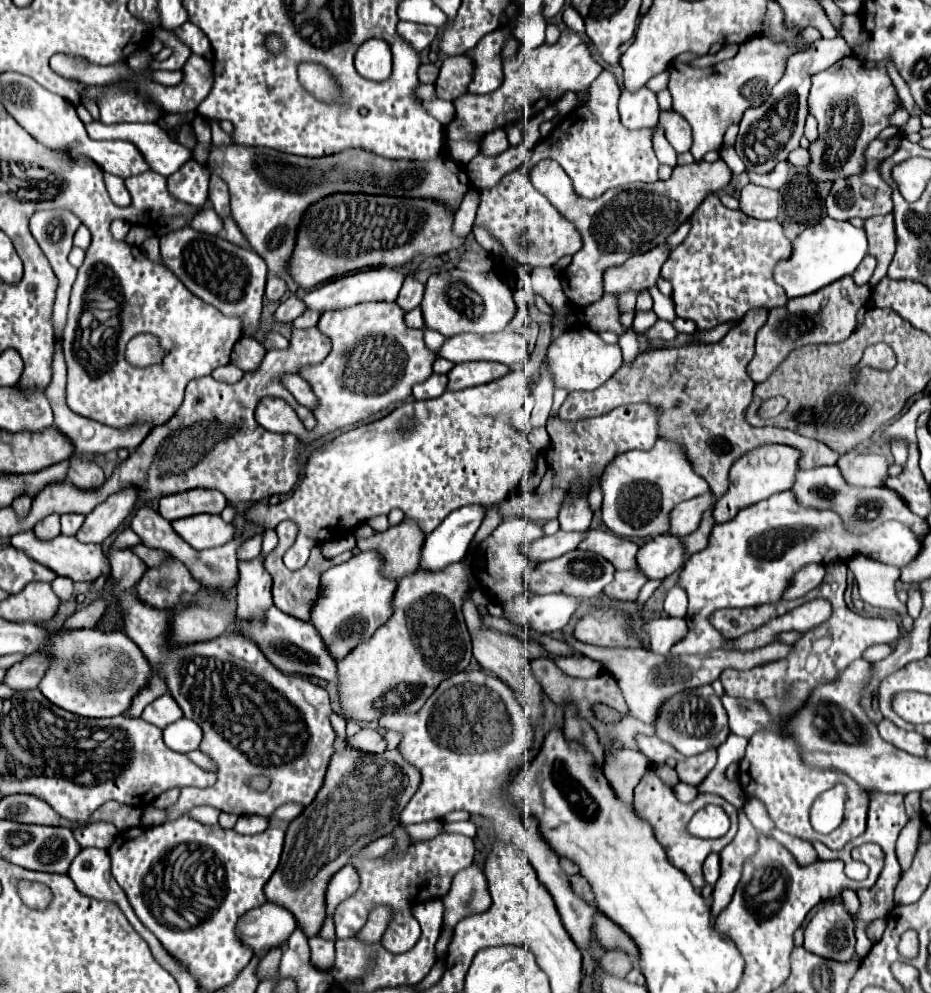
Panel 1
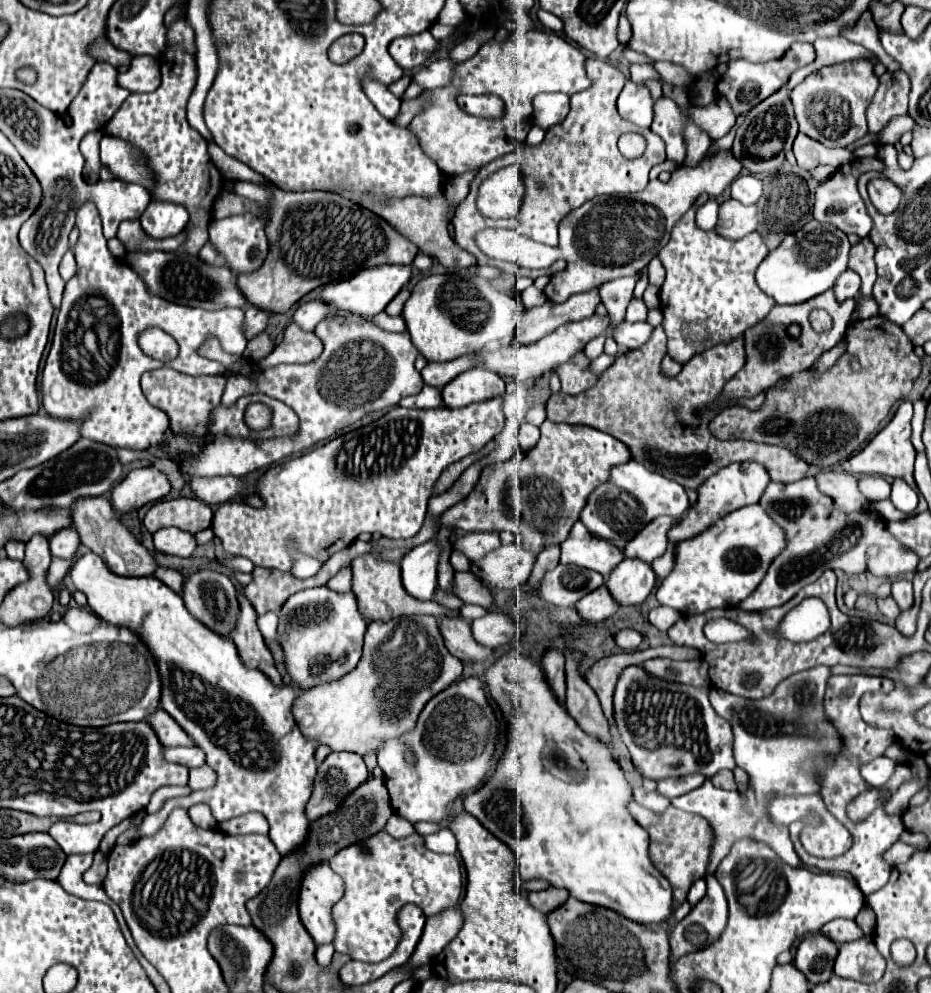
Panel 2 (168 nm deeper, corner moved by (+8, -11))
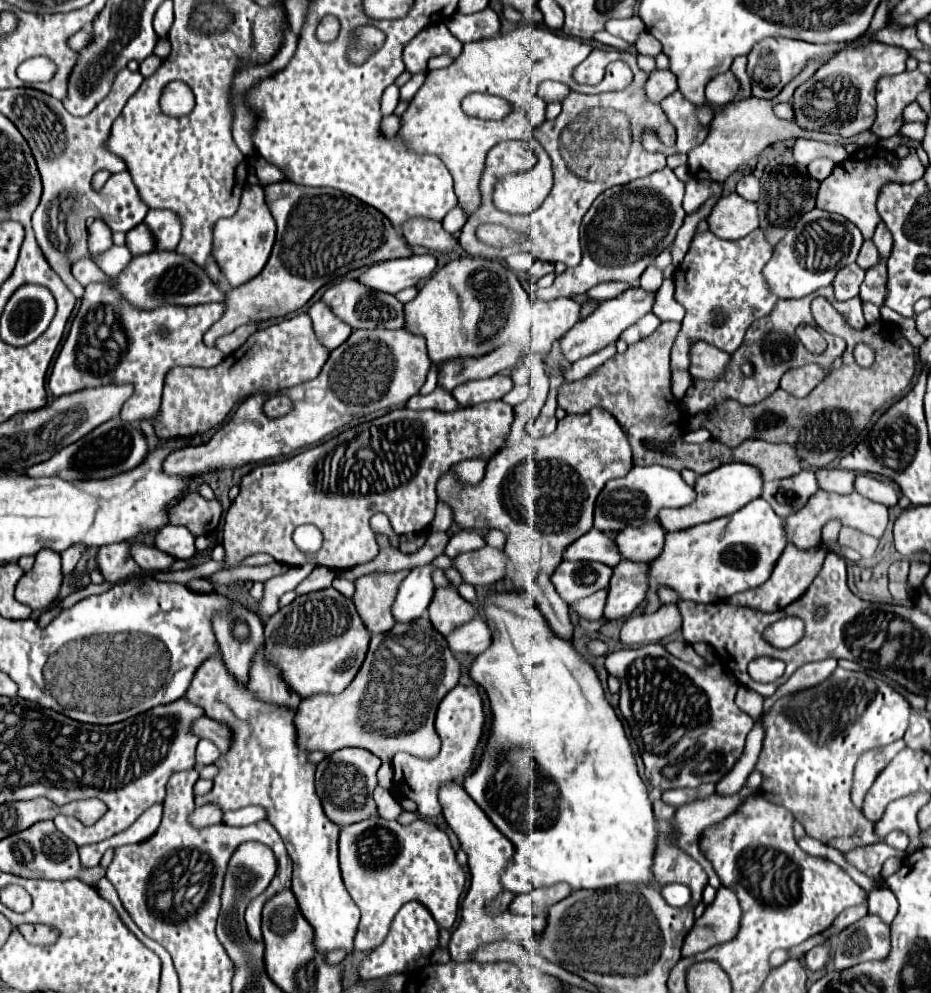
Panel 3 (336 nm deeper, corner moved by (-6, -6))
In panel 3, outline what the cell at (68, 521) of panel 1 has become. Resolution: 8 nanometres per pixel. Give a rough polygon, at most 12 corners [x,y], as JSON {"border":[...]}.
{"border":[[78,543],[62,553],[64,575],[74,567],[84,555],[86,547]]}

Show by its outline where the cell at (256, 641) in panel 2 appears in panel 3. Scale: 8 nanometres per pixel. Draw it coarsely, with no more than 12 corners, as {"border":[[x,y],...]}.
{"border":[[264,645],[252,657],[248,687],[272,703],[300,705],[282,671],[266,661]]}

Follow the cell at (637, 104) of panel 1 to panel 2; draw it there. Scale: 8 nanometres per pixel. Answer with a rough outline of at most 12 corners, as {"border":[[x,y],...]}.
{"border":[[626,82],[620,116],[650,128],[654,100],[646,86]]}

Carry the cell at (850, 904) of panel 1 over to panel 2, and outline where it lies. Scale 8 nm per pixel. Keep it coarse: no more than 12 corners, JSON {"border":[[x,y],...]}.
{"border":[[830,920],[822,934],[836,944],[864,936],[854,920]]}

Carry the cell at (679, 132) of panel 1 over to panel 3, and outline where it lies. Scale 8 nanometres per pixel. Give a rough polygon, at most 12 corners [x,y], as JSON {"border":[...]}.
{"border":[[674,91],[660,107],[678,133],[676,153],[688,153],[710,127],[696,105]]}

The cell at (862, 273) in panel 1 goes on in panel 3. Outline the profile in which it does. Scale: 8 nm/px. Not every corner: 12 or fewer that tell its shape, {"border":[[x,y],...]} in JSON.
{"border":[[852,263],[834,279],[838,301],[860,293],[866,271]]}

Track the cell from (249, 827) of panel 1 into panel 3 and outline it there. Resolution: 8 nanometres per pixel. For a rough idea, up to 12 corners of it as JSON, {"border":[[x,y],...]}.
{"border":[[258,805],[228,811],[226,825],[252,825],[264,821],[266,809]]}

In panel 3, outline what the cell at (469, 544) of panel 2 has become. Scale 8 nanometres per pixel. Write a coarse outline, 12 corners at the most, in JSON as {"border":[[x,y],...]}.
{"border":[[458,531],[444,553],[458,557],[486,545],[476,531]]}

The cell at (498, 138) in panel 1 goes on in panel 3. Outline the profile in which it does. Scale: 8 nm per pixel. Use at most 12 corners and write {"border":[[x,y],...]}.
{"border":[[460,205],[442,219],[450,233],[458,233],[468,221]]}

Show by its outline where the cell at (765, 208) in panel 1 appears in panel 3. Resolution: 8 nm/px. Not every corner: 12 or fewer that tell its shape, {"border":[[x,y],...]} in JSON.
{"border":[[736,193],[708,217],[720,239],[746,237],[760,225],[758,203]]}

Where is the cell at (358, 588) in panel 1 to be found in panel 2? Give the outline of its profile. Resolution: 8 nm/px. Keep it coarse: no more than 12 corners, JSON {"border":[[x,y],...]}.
{"border":[[352,592],[292,594],[278,612],[300,690],[356,668],[368,622]]}

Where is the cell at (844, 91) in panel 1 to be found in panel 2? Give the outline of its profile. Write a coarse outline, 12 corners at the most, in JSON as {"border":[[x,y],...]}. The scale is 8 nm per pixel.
{"border":[[868,60],[812,72],[790,92],[800,132],[844,148],[868,132]]}

